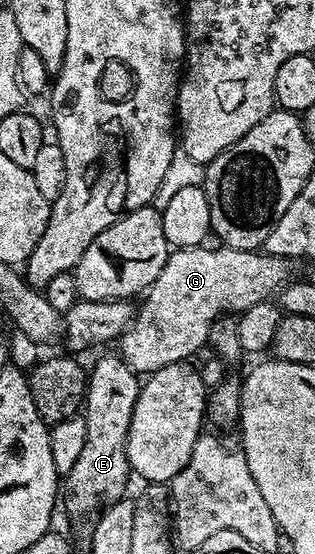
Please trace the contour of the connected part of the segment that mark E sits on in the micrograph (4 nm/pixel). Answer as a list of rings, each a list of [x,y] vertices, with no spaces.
[[[120,354],[99,357],[94,362],[93,368],[91,364],[83,405],[83,415],[87,422],[87,438],[83,442],[83,450],[79,454],[75,466],[71,466],[69,475],[63,480],[66,492],[65,498],[63,496],[63,508],[65,504],[67,515],[74,516],[77,520],[85,520],[88,516],[96,517],[103,508],[101,500],[112,502],[120,500],[126,495],[125,487],[129,484],[129,476],[131,477],[127,458],[127,434],[133,429],[131,414],[135,414],[135,402],[141,397],[141,386],[142,381],[139,379],[138,373],[133,371],[133,367]]]

